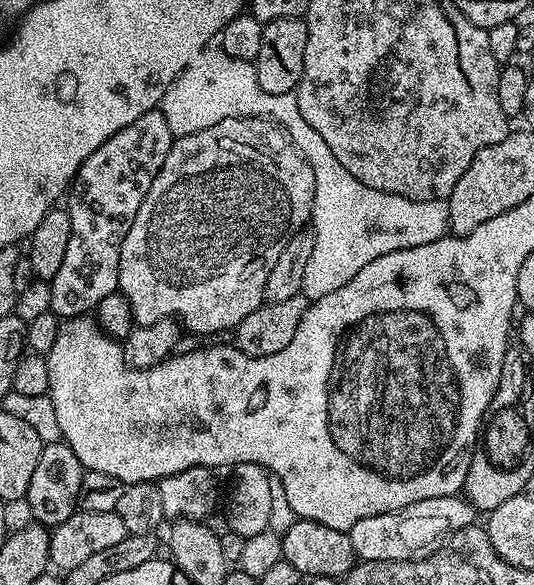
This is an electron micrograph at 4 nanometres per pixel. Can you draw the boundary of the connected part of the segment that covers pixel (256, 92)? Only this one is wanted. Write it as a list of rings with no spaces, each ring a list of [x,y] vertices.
[[[212,46],[199,52],[188,63],[186,70],[182,70],[182,74],[178,74],[178,78],[166,90],[164,99],[158,105],[158,110],[166,118],[166,126],[170,126],[173,137],[189,136],[198,130],[206,130],[226,118],[239,116],[271,118],[291,136],[296,143],[296,149],[303,154],[310,170],[314,172],[314,206],[310,221],[314,234],[314,251],[310,253],[310,263],[306,265],[306,274],[302,277],[302,293],[308,297],[309,301],[321,300],[326,294],[334,294],[334,290],[342,290],[342,286],[346,286],[346,282],[350,282],[350,278],[354,278],[354,274],[358,274],[362,266],[370,266],[370,262],[374,262],[374,258],[382,258],[382,254],[422,246],[426,242],[434,242],[449,235],[447,200],[427,200],[426,202],[407,200],[398,194],[374,190],[358,182],[358,178],[354,178],[354,174],[350,174],[350,170],[346,170],[346,166],[342,166],[338,158],[334,158],[334,150],[326,146],[322,134],[318,134],[318,130],[314,130],[314,126],[310,126],[310,122],[302,118],[302,110],[298,110],[295,92],[277,96],[266,94],[266,90],[258,86],[255,63],[230,58],[230,54],[226,54],[219,46]]]

